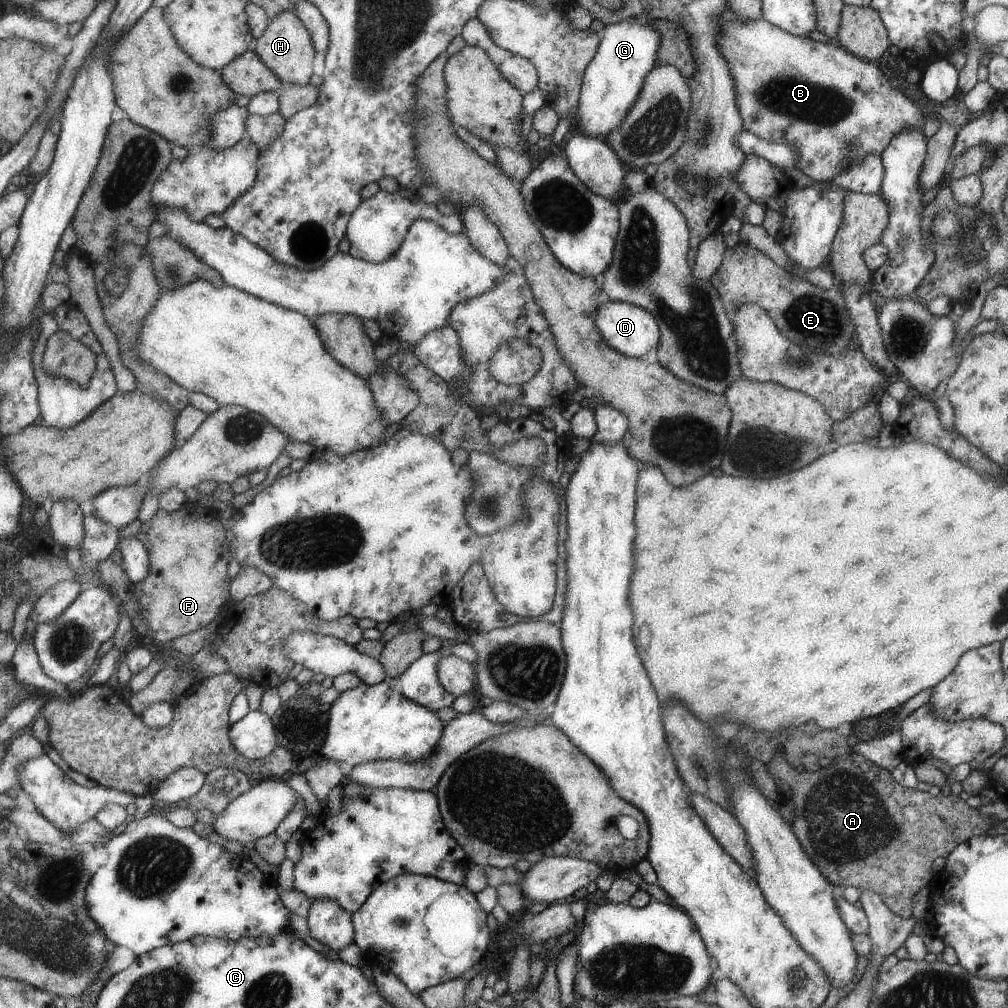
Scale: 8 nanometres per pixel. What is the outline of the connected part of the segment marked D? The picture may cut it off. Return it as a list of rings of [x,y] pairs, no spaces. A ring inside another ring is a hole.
[[[607,301],[601,303],[594,318],[596,327],[605,342],[621,354],[636,359],[648,357],[660,342],[660,329],[652,313],[644,308],[622,303],[621,301]]]

